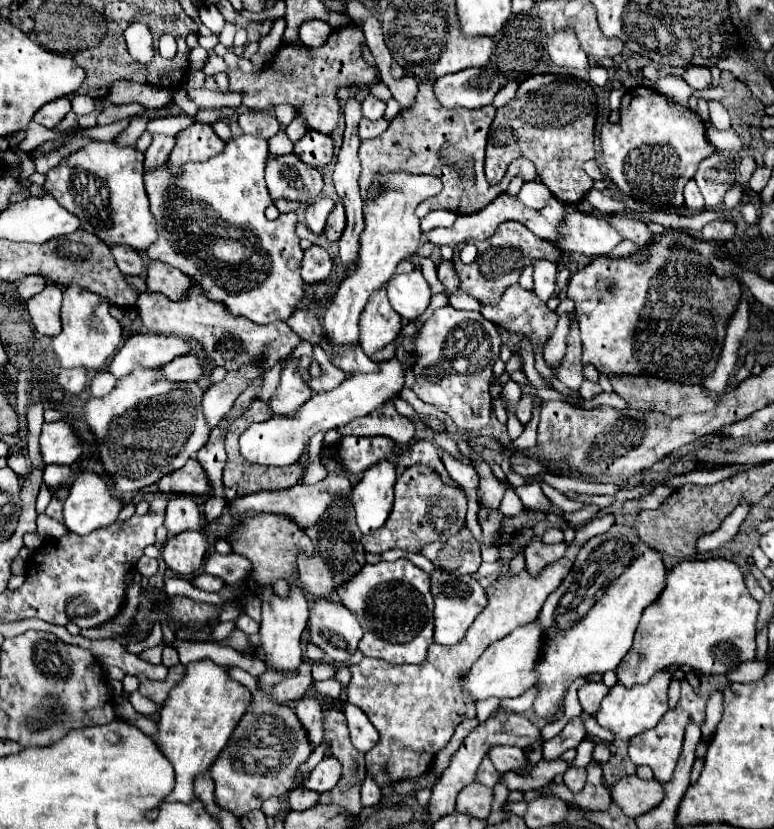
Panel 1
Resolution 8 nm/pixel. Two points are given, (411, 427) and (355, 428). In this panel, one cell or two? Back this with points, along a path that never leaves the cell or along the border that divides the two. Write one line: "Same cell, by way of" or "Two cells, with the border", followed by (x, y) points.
Same cell, by way of (384, 428)

